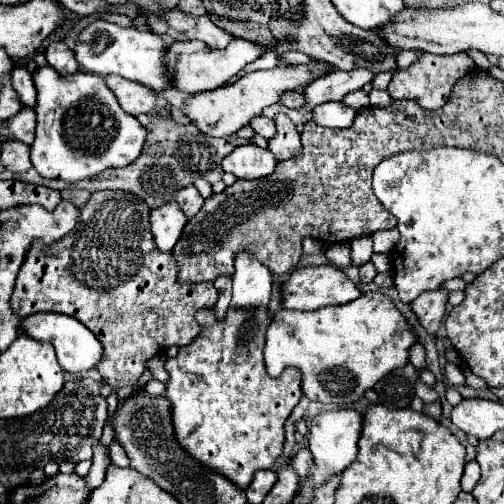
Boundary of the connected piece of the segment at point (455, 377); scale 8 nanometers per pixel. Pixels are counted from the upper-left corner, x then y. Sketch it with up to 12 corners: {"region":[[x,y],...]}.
{"region":[[447,363],[444,373],[449,383],[462,386],[465,379],[458,366]]}

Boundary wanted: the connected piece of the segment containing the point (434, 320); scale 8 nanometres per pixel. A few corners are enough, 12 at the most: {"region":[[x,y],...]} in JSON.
{"region":[[423,292],[411,302],[415,316],[435,336],[445,316],[447,292]]}

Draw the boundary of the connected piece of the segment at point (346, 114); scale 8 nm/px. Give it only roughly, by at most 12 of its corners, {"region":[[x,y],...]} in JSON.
{"region":[[341,102],[319,104],[313,120],[327,128],[349,128],[355,110]]}

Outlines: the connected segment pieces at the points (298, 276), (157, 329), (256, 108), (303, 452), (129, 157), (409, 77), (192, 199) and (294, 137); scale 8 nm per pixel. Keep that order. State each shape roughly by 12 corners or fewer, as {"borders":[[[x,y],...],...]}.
{"borders":[[[331,264],[301,266],[281,284],[281,306],[317,310],[361,296]],[[95,192],[75,230],[35,242],[11,296],[105,348],[115,394],[201,330],[213,282],[177,282],[149,206]],[[327,64],[277,66],[191,96],[205,134],[231,136]],[[301,448],[291,460],[299,478],[307,478],[315,466],[311,450]],[[33,72],[31,162],[71,184],[139,158],[101,76]],[[459,52],[423,54],[395,72],[387,92],[441,108],[453,84],[475,68]],[[195,186],[179,190],[175,202],[189,220],[203,208]],[[277,116],[277,136],[269,150],[277,160],[303,152],[295,124]]]}

